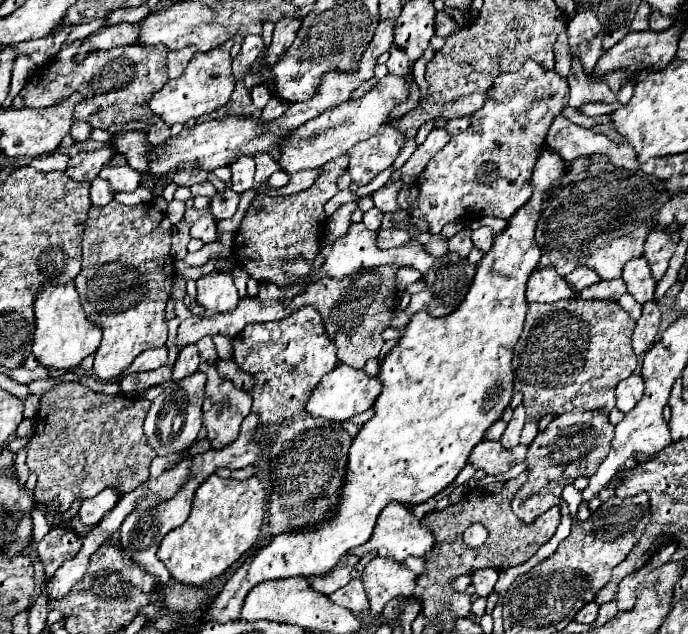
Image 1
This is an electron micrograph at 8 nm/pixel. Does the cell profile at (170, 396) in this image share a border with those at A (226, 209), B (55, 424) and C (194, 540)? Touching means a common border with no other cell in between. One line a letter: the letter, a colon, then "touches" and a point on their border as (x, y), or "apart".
A: apart
B: touches (144, 433)
C: apart

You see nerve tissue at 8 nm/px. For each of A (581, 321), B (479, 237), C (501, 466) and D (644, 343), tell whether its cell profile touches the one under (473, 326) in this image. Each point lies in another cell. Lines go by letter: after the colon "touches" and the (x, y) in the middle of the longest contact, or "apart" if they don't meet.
A: touches (515, 346)
B: touches (491, 246)
C: touches (473, 448)
D: apart

